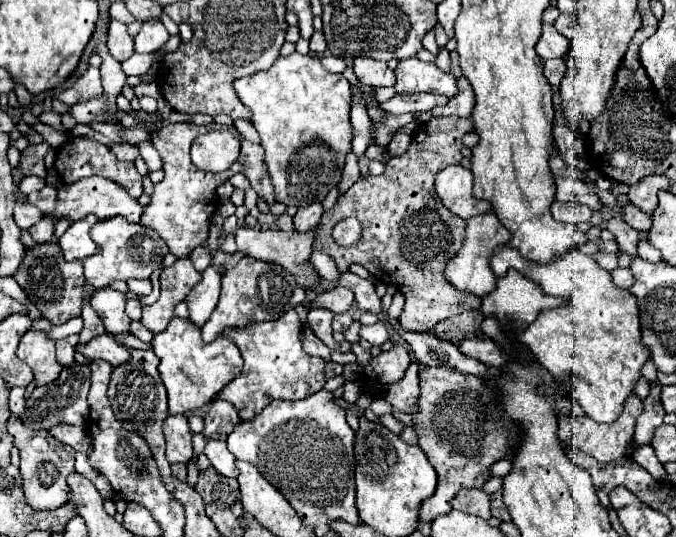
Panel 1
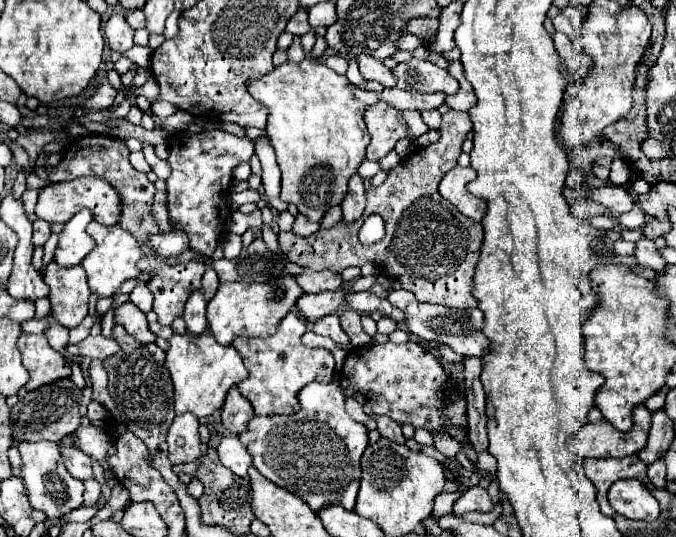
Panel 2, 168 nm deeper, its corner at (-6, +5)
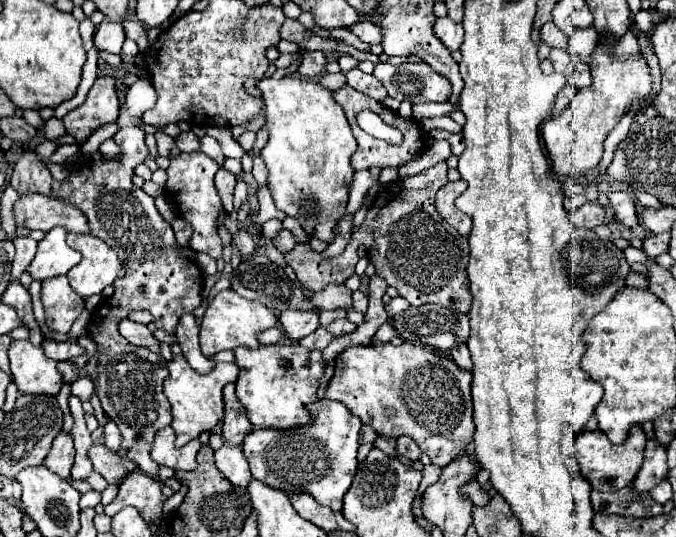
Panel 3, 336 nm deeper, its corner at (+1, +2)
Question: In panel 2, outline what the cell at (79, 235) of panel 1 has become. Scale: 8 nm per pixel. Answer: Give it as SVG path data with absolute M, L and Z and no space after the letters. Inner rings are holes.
M80 211L76 217L72 217L62 233L58 235L58 251L54 251L54 261L60 267L74 267L80 265L82 259L94 249L94 241L90 239L90 235L86 233L86 225L92 221L92 213L90 211Z

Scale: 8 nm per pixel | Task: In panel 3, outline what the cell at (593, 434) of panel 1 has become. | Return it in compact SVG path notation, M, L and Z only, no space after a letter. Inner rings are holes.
M631 426L629 436L621 446L611 444L609 438L605 434L601 434L601 430L593 430L593 432L583 430L575 440L575 458L581 466L583 476L589 480L593 490L617 492L617 490L625 488L627 484L631 484L633 478L637 476L637 470L641 468L641 462L643 462L645 442L647 442L647 436L641 426Z

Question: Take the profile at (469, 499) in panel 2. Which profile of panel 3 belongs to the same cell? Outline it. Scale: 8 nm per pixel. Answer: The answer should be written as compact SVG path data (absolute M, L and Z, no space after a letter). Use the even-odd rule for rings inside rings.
M471 482L471 484L461 486L461 494L463 494L465 498L469 498L469 500L473 502L473 506L477 506L477 508L487 506L487 502L489 502L487 492L485 492L477 482Z

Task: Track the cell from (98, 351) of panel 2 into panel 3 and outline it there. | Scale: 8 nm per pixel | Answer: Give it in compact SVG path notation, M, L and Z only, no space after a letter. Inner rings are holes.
M43 342L43 350L49 358L61 362L61 360L73 360L81 354L85 354L85 348L81 348L77 342Z

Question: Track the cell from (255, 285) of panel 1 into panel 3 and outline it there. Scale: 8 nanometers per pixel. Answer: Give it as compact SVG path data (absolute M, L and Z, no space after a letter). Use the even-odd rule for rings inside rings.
M227 288L221 290L207 306L203 320L201 320L201 330L199 330L199 338L201 338L201 350L205 356L211 356L215 352L221 350L233 350L237 346L249 346L249 348L259 348L259 332L273 328L277 324L277 314L263 306L261 302L255 300L247 300L241 298L235 290Z

